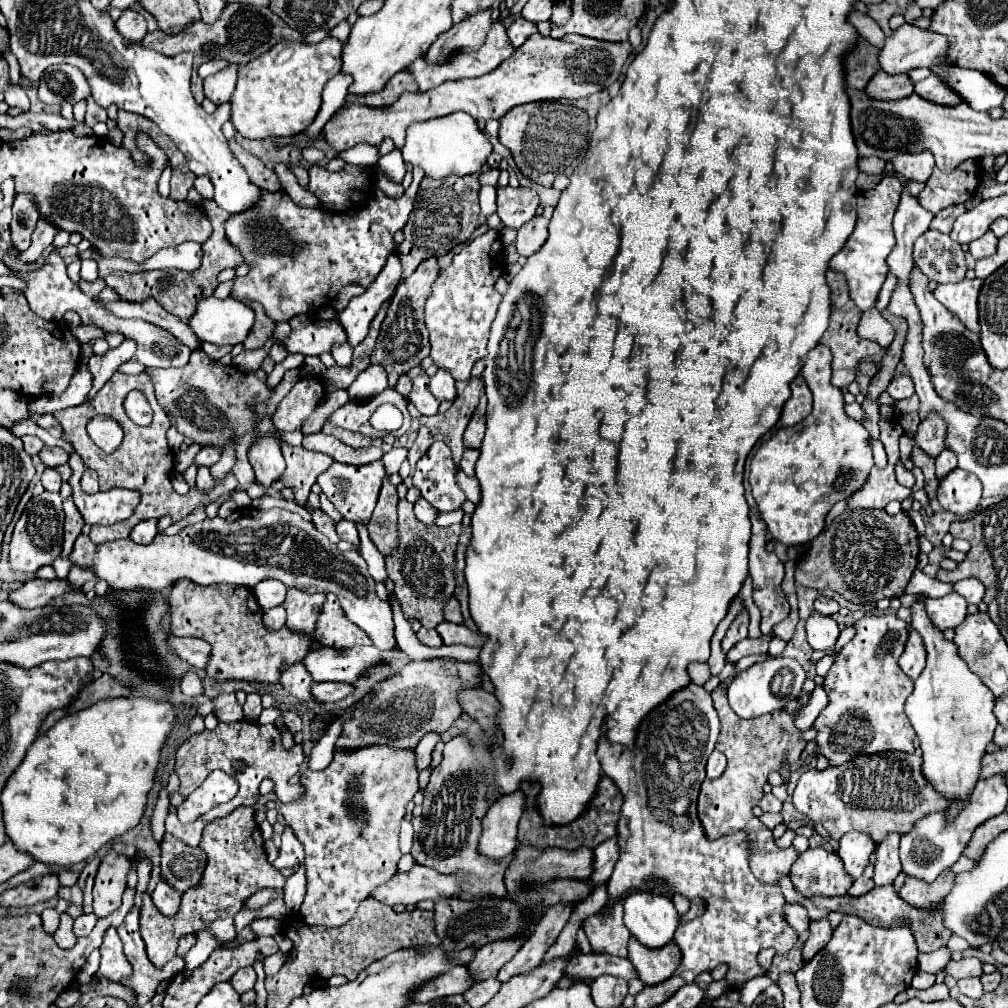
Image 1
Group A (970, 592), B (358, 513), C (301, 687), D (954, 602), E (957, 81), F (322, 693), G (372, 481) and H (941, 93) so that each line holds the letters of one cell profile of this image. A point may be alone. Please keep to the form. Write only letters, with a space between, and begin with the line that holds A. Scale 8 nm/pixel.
A
B G
C
D
E
F
H

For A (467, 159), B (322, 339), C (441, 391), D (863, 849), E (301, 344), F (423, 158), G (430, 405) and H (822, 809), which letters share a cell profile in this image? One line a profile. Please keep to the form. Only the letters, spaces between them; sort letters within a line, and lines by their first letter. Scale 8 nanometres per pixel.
A F
B E
C
D
G
H

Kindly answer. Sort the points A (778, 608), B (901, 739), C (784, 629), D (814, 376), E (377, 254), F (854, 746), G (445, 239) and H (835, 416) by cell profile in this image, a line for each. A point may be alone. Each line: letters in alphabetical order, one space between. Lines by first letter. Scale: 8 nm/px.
A
B F
C
D H
E
G

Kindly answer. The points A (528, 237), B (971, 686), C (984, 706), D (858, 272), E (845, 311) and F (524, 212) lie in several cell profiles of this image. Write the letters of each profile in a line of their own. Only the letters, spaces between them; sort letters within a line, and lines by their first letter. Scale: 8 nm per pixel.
A
B C
D
E
F

